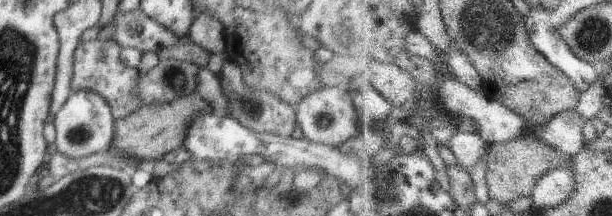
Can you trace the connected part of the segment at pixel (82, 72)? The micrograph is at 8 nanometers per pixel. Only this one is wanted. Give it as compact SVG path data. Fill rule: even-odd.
M112 38L95 39L77 44L74 51L74 74L70 84L71 92L87 90L103 96L110 105L115 120L124 118L142 107L139 94L136 92L139 81L137 69L126 66L120 60L121 47Z

